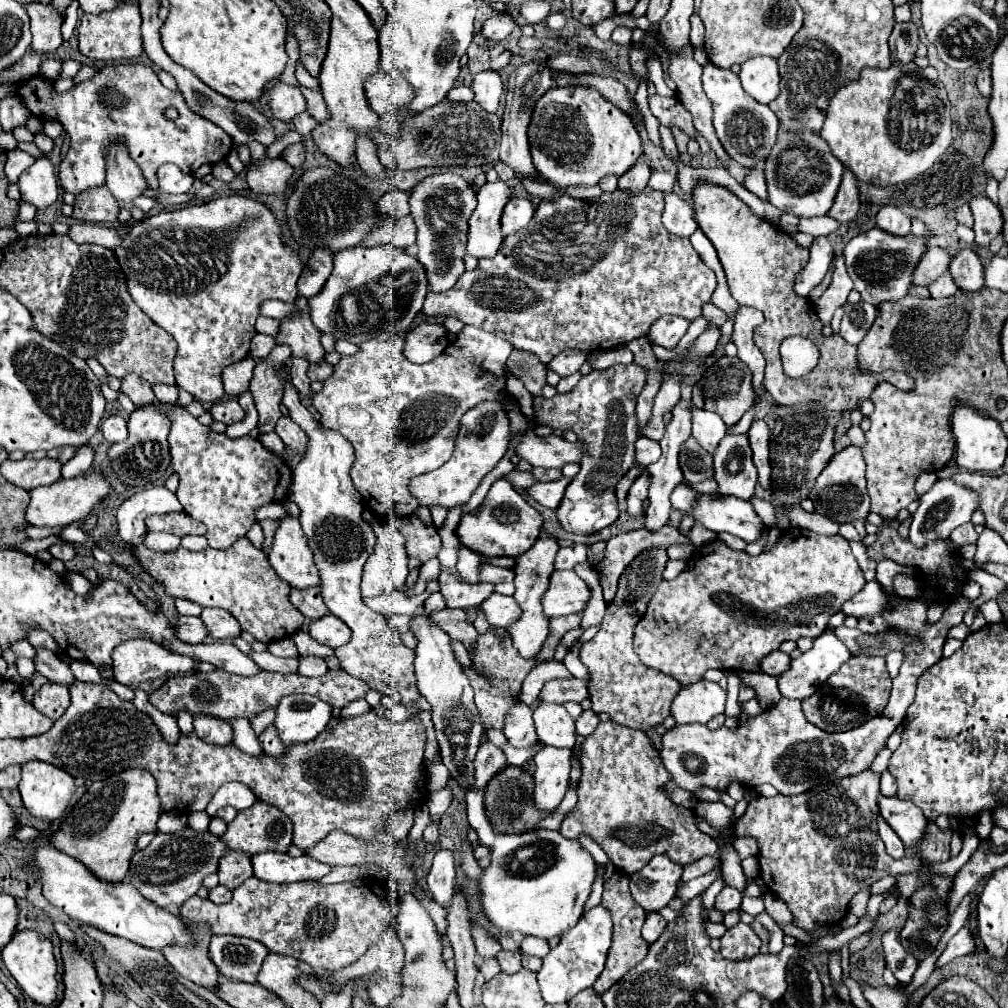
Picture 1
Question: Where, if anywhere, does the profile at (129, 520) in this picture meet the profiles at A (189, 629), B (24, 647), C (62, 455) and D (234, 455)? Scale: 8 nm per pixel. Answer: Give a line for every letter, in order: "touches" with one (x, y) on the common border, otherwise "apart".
A: apart
B: apart
C: apart
D: touches (179, 502)

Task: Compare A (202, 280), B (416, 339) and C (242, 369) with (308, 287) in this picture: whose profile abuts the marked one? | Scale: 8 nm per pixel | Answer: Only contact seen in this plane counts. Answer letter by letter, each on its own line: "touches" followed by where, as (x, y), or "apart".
A: touches (297, 280)
B: apart
C: apart

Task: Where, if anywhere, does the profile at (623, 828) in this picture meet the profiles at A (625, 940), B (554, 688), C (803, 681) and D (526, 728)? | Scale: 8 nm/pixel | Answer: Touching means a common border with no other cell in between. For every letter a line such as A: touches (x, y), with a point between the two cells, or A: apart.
A: touches (624, 871)
B: apart
C: apart
D: apart

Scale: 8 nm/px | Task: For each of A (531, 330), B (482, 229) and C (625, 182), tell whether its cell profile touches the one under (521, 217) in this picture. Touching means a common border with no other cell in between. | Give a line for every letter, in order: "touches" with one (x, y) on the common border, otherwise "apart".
A: touches (524, 227)
B: touches (501, 216)
C: apart

